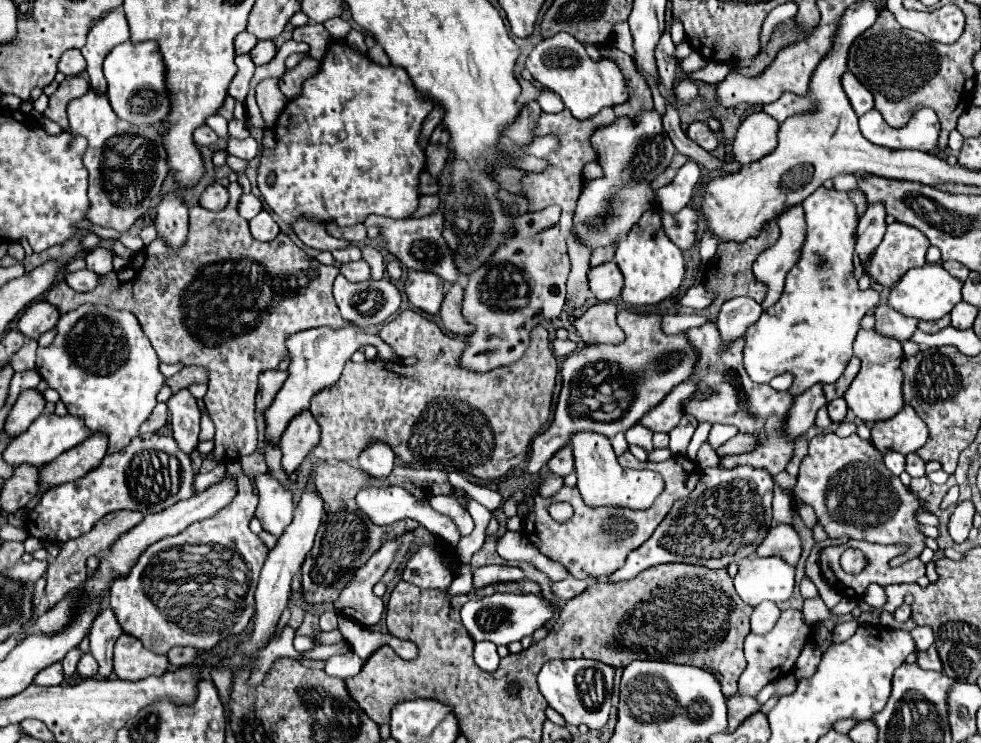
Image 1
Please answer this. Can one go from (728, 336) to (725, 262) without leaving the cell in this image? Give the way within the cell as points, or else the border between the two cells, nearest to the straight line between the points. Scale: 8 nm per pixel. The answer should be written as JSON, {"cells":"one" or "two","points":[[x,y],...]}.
{"cells":"two","points":[[716,322],[716,318],[719,316],[721,307],[731,299],[740,296],[745,296],[750,297],[751,299],[757,301],[757,303],[761,304]]}

